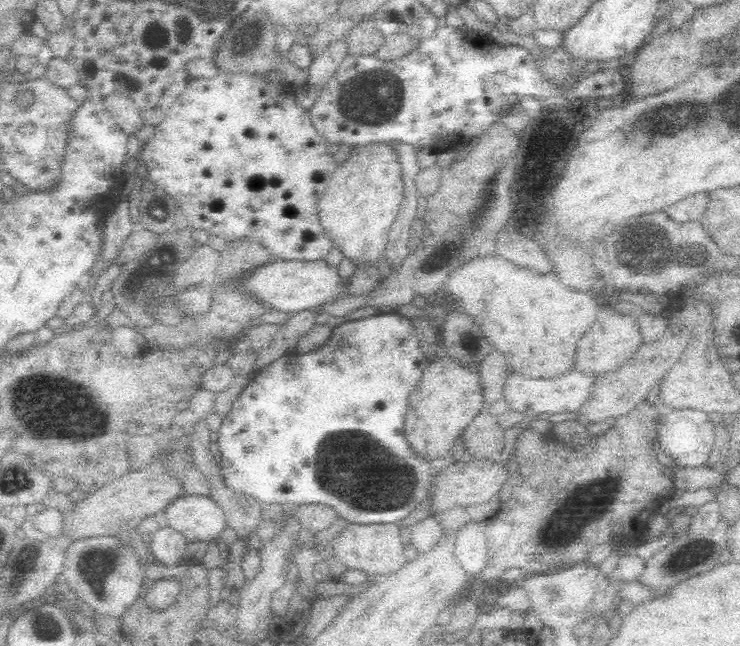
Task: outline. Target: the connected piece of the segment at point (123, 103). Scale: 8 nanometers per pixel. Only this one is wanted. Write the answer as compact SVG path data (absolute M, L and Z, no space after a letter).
M110 96L103 100L103 103L118 127L127 135L136 135L139 129L145 126L138 107L130 99L122 96Z

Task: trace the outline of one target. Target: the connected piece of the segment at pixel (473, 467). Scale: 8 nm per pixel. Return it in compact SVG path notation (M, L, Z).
M476 458L474 462L460 464L460 472L441 468L438 476L433 480L434 489L431 490L431 493L434 496L434 506L440 508L440 510L446 510L450 506L470 506L470 504L488 502L496 492L502 490L504 484L520 482L520 466L518 468L508 468L506 464L496 462L496 460Z

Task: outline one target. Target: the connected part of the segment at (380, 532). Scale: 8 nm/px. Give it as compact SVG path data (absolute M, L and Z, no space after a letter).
M350 523L350 526L346 526L342 532L338 531L338 536L333 540L334 554L350 568L362 570L366 574L390 574L390 572L396 572L406 562L402 539L396 524L368 526L368 524Z

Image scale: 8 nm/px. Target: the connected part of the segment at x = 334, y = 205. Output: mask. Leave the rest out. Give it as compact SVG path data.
M377 140L352 144L348 157L335 168L332 180L318 206L322 226L332 234L334 244L342 246L346 256L354 256L360 262L376 262L384 252L386 234L404 198L396 148Z

